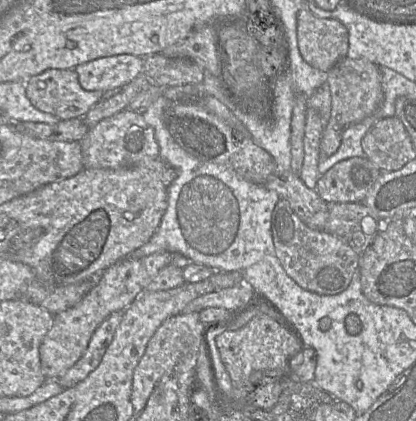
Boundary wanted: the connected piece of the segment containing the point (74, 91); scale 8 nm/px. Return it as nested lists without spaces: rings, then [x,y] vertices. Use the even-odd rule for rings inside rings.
[[[48,69],[25,81],[28,99],[37,109],[52,114],[60,120],[82,118],[102,97],[101,91],[84,90],[74,69]]]

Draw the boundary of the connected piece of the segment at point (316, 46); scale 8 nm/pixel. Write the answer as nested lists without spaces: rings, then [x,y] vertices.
[[[307,5],[297,14],[297,41],[305,62],[325,73],[348,51],[346,27],[336,19],[316,17]]]

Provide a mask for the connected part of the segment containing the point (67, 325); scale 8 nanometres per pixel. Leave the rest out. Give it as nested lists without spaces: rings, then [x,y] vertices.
[[[162,251],[143,258],[125,257],[111,265],[102,273],[96,286],[81,301],[54,316],[53,324],[44,336],[39,349],[41,369],[45,378],[56,380],[71,368],[84,354],[96,328],[112,313],[124,311],[144,291],[147,284],[162,268],[169,264],[184,268],[189,263],[192,261],[180,253]]]

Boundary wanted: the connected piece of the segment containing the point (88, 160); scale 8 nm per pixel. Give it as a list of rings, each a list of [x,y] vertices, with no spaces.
[[[123,109],[111,117],[102,119],[80,140],[83,157],[83,168],[87,169],[120,169],[134,166],[145,158],[159,157],[159,146],[153,128],[148,125],[143,114]]]

